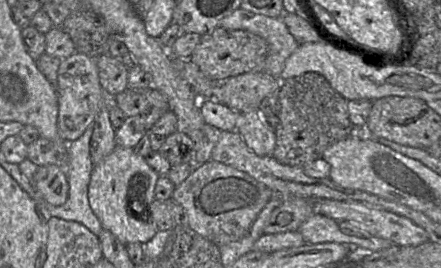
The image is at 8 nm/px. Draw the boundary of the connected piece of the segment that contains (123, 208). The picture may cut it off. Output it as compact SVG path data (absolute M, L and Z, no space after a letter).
M116 145L109 155L94 164L88 185L90 207L102 228L110 231L123 245L144 244L158 232L149 211L149 204L155 200L158 178L159 174L147 164L145 157L135 153L133 148Z

